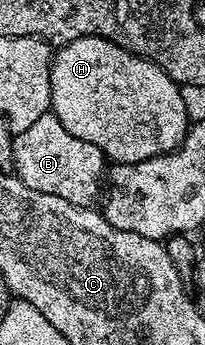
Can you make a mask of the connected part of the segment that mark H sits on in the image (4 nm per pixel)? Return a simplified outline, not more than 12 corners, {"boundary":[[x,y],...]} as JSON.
{"boundary":[[104,36],[51,61],[61,126],[115,164],[183,143],[180,85]]}

